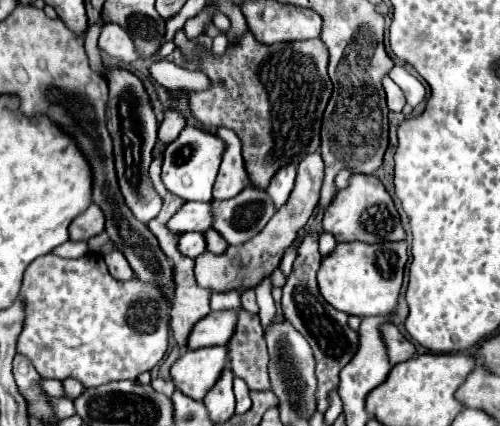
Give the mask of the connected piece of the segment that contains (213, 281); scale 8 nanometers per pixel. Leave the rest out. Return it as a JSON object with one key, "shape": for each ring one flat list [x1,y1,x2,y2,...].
{"shape":[[318,152,308,154,300,164,298,164,298,176,296,176,296,186,288,198,288,202,270,218,270,222,264,226,260,234,250,238,248,242,240,246,228,246,224,254,212,254,212,252,202,252,196,258,194,266,194,276,196,284,200,288,212,290,212,292,246,292,250,288,256,288,264,278,268,278,280,264,286,248,296,240,298,230,306,226,308,218,312,216,318,198,320,198,320,188,324,180,324,162]]}

